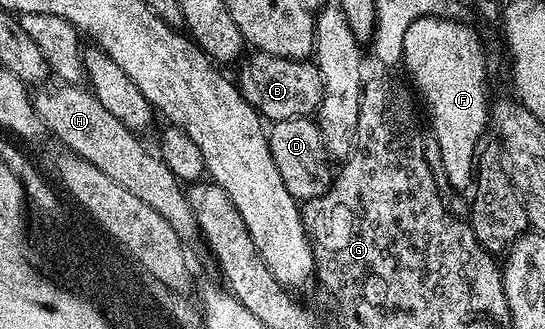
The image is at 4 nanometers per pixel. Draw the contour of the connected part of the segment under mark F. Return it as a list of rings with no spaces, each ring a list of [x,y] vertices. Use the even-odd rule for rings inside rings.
[[[436,16],[415,19],[407,27],[402,53],[403,68],[409,72],[408,80],[419,97],[421,92],[429,112],[429,125],[441,156],[440,172],[443,177],[445,172],[451,188],[465,190],[474,184],[481,136],[485,133],[485,125],[487,129],[491,121],[489,61],[485,58],[485,45],[480,35],[471,26]]]

